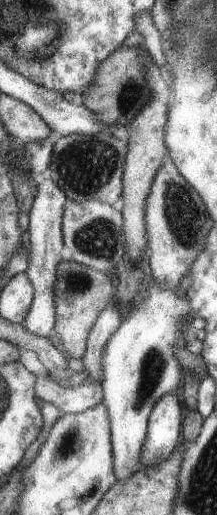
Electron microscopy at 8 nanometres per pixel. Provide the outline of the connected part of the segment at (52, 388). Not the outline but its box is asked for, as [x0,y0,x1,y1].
[35,375,103,414]

